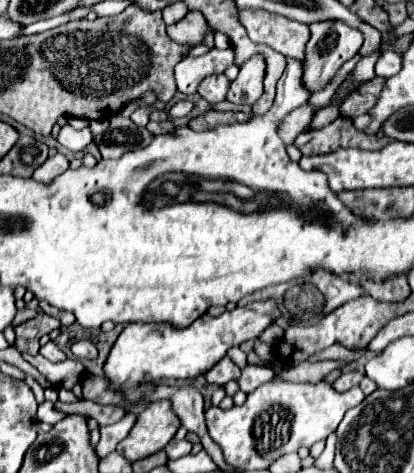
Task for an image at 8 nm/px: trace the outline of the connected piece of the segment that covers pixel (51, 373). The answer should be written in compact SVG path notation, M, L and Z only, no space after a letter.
M22 353L22 357L28 363L32 363L54 387L72 389L76 383L82 381L82 375L86 373L86 367L80 361L76 361L76 359L66 359L62 363L52 363L48 359L44 359L42 355Z

